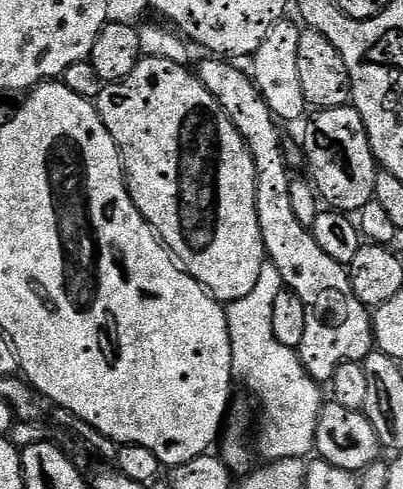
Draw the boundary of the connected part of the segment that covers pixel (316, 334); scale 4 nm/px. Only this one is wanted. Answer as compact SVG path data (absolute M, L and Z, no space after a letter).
M205 58L209 59L195 67L195 74L229 114L229 120L243 137L253 158L257 174L255 209L268 262L279 269L282 284L296 291L307 309L307 330L299 348L301 364L314 381L328 384L341 363L361 363L374 350L370 308L355 297L346 264L331 261L331 257L319 249L312 230L295 221L295 213L291 210L291 168L286 148L281 148L282 128L273 118L267 101L263 101L256 83L228 58Z

